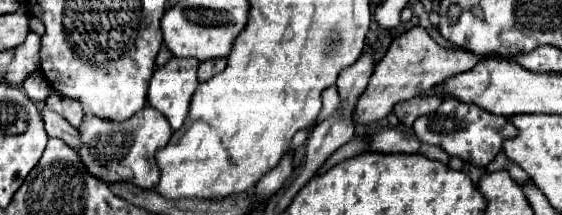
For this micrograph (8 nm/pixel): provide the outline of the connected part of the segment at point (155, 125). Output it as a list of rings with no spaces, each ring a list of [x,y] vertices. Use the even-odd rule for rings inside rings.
[[[145,106],[137,116],[125,120],[125,124],[113,124],[109,120],[97,120],[97,116],[85,116],[79,126],[81,134],[81,160],[87,170],[105,182],[131,182],[139,188],[153,188],[157,184],[157,166],[153,154],[165,146],[171,138],[171,126],[165,116],[153,106]]]

